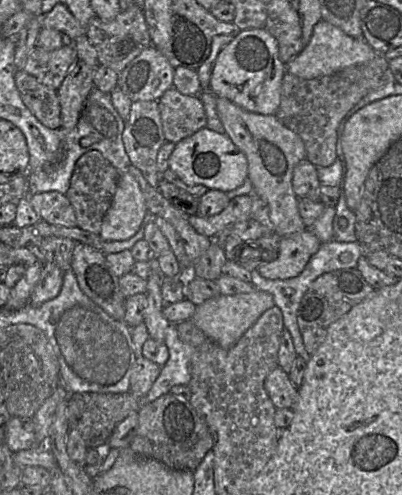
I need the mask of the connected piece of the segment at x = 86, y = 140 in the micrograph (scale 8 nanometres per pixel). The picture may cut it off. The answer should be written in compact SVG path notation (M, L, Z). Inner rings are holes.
M80 117L79 122L77 124L77 127L70 131L70 132L66 132L65 129L63 129L63 133L61 134L55 134L53 133L53 130L49 129L49 128L44 128L42 126L39 126L37 129L37 131L39 132L39 137L37 138L36 136L33 136L29 130L27 130L27 135L22 131L22 129L17 125L17 128L19 128L21 130L21 132L23 133L23 135L25 136L26 139L26 143L27 143L27 147L28 147L28 152L29 152L29 166L28 166L28 171L26 174L26 178L28 181L28 192L29 195L30 194L36 194L36 193L46 193L46 192L58 192L61 193L63 195L66 195L70 186L70 179L75 167L76 162L86 153L90 152L90 151L99 151L102 153L102 155L107 159L107 155L114 155L117 154L115 149L114 149L114 145L116 145L116 141L115 141L115 135L112 135L111 137L106 137L105 135L102 136L100 133L98 133L93 126L89 123L89 121L85 118L85 117Z

